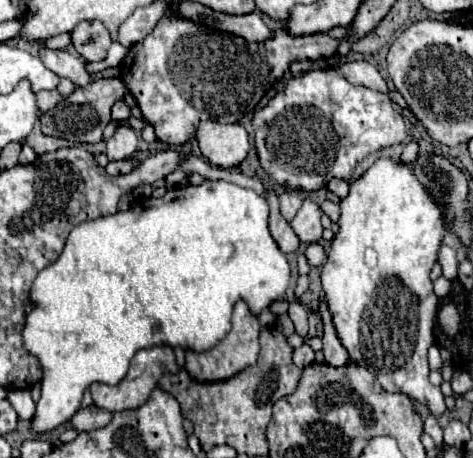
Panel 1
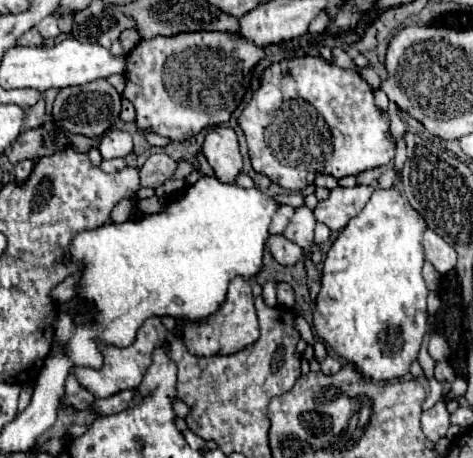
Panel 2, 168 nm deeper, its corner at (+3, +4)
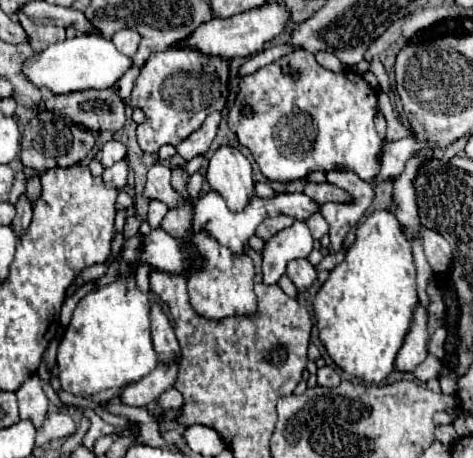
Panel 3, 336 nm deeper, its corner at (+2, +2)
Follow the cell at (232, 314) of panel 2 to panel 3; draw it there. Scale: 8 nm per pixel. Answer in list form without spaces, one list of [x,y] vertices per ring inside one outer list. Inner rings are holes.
[[[196,234],[196,248],[206,254],[208,264],[204,270],[194,270],[188,276],[188,294],[194,312],[208,320],[222,320],[228,316],[252,316],[256,314],[256,294],[254,294],[254,264],[248,254],[232,256],[232,252],[220,246],[214,238],[206,234]]]

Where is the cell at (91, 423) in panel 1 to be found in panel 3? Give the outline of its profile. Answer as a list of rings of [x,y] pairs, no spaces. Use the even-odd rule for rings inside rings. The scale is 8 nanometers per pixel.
[[[178,362],[170,364],[170,368],[166,364],[158,364],[142,380],[138,380],[134,384],[128,384],[124,388],[124,392],[120,394],[120,404],[148,406],[152,400],[158,400],[158,396],[164,390],[172,388],[172,384],[176,380],[176,370],[178,370]]]

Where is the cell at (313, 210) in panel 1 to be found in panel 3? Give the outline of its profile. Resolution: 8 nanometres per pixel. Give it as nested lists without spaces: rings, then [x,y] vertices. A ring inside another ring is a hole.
[[[296,220],[290,228],[280,230],[266,242],[266,248],[262,252],[264,284],[278,284],[280,276],[286,272],[286,264],[296,258],[306,258],[312,248],[314,238],[306,222]]]

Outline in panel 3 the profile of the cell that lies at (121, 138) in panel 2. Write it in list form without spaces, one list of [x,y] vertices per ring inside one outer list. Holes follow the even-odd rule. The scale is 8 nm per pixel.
[[[108,140],[100,146],[100,150],[96,152],[96,158],[100,160],[100,164],[104,168],[112,166],[114,162],[118,160],[124,160],[126,158],[126,146],[120,142],[120,140]]]

